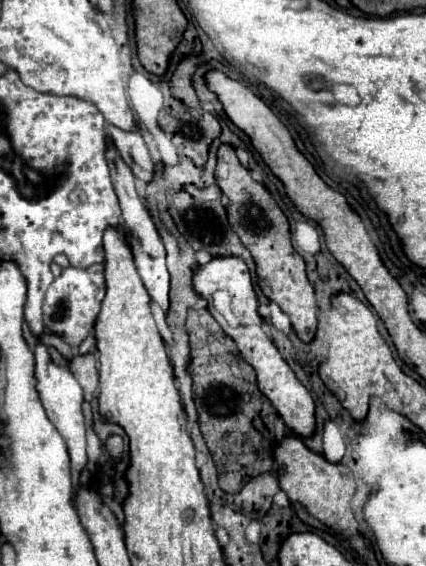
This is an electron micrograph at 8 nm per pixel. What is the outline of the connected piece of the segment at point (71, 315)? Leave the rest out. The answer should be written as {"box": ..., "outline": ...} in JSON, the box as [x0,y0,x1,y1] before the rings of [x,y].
{"box":[43,263,105,347],"outline":[[[95,263],[87,269],[77,269],[77,267],[65,267],[59,277],[53,279],[49,285],[45,299],[43,299],[43,317],[45,317],[45,327],[63,337],[65,343],[71,347],[79,347],[83,339],[93,331],[95,319],[101,309],[101,301],[105,297],[105,277],[103,277],[103,265]]]}

